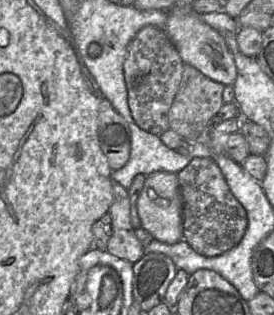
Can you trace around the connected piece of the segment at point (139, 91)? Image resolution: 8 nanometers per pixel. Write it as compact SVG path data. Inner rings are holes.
M156 26L143 27L129 42L123 73L128 105L134 121L141 129L157 136L170 129L168 111L180 85L183 65L167 34Z

